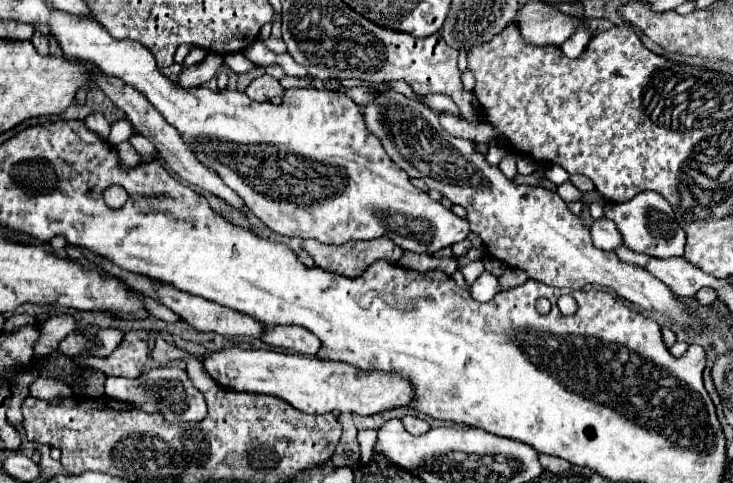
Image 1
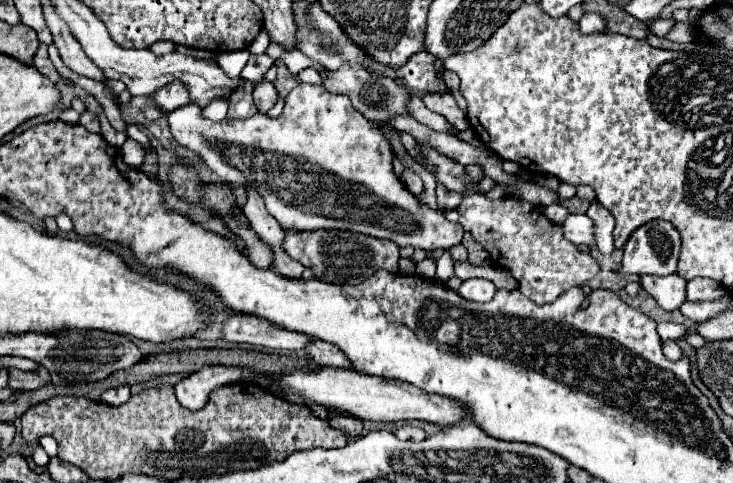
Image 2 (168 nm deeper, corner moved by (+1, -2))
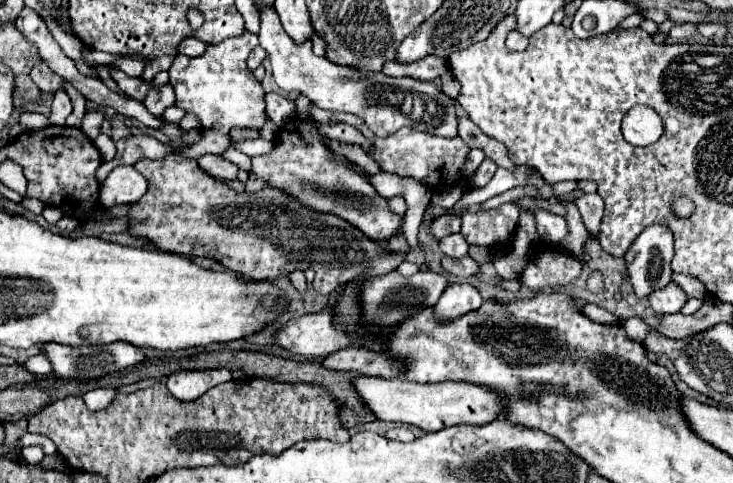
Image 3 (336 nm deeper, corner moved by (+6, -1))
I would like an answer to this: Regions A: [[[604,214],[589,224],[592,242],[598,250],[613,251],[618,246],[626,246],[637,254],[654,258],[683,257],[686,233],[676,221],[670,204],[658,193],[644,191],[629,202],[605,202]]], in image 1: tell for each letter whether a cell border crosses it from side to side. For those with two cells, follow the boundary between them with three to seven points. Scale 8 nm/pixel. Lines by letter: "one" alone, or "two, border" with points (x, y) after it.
A: two, border (604, 215), (614, 224), (621, 236), (622, 245)

